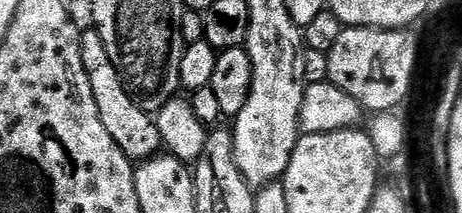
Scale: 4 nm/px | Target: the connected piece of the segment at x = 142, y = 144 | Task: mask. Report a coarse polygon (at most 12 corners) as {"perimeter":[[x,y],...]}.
{"perimeter":[[96,28],[83,68],[99,120],[134,164],[163,147],[154,115],[131,100]]}

